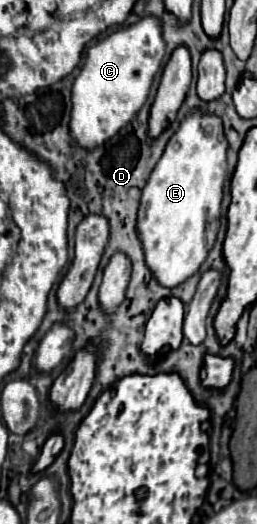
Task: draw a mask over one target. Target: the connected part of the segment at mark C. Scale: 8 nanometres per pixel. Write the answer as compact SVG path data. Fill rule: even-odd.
M141 18L129 28L121 28L95 46L87 50L87 60L79 72L79 76L73 82L73 94L71 94L71 122L69 122L69 134L75 146L83 146L83 150L95 150L95 146L105 146L107 140L111 140L131 118L137 116L141 106L147 100L151 82L155 72L161 66L161 60L165 56L165 42L161 36L159 20L157 18Z

